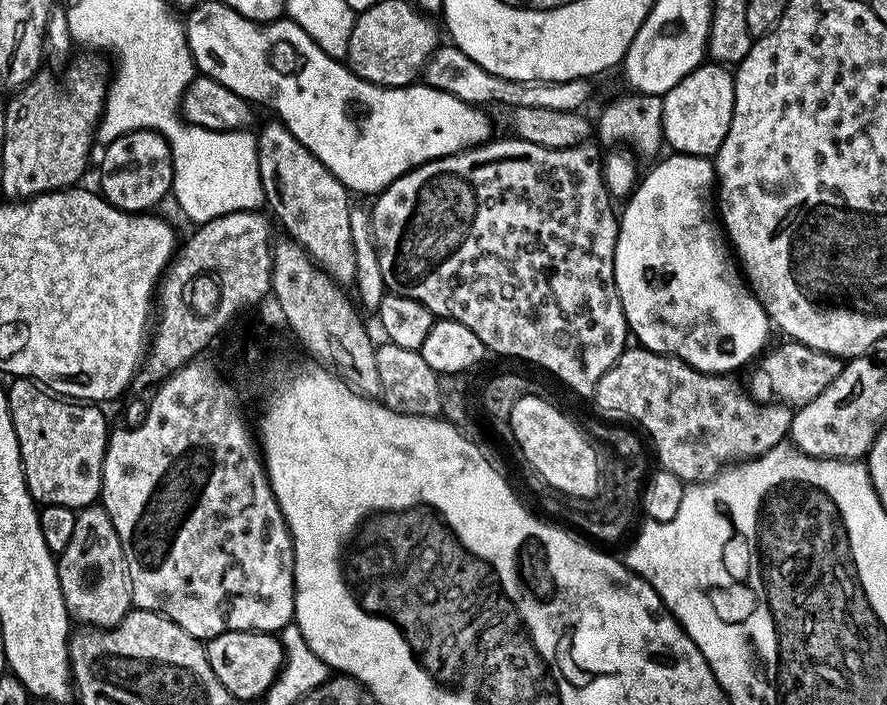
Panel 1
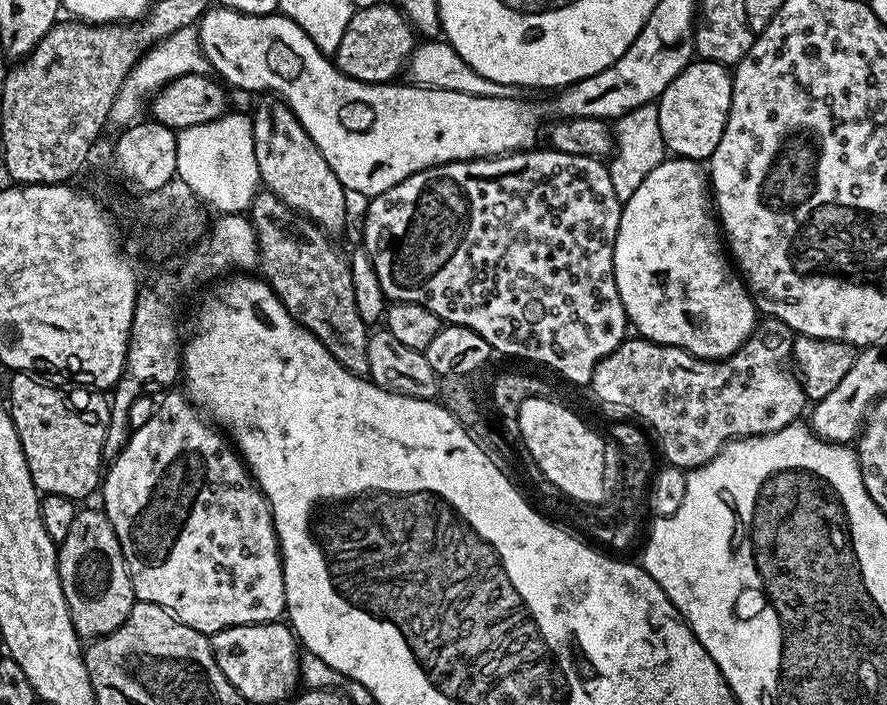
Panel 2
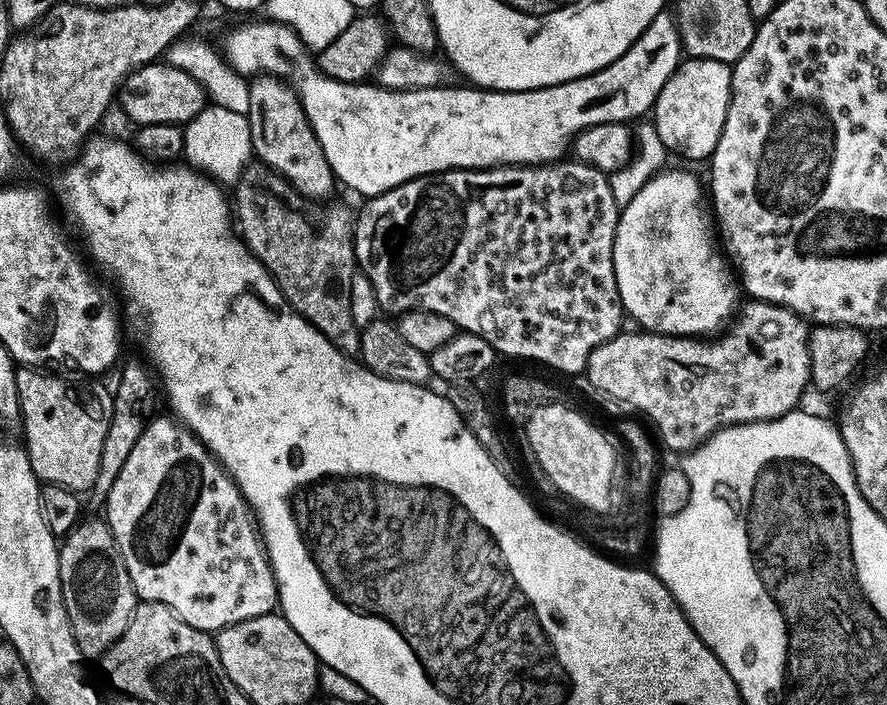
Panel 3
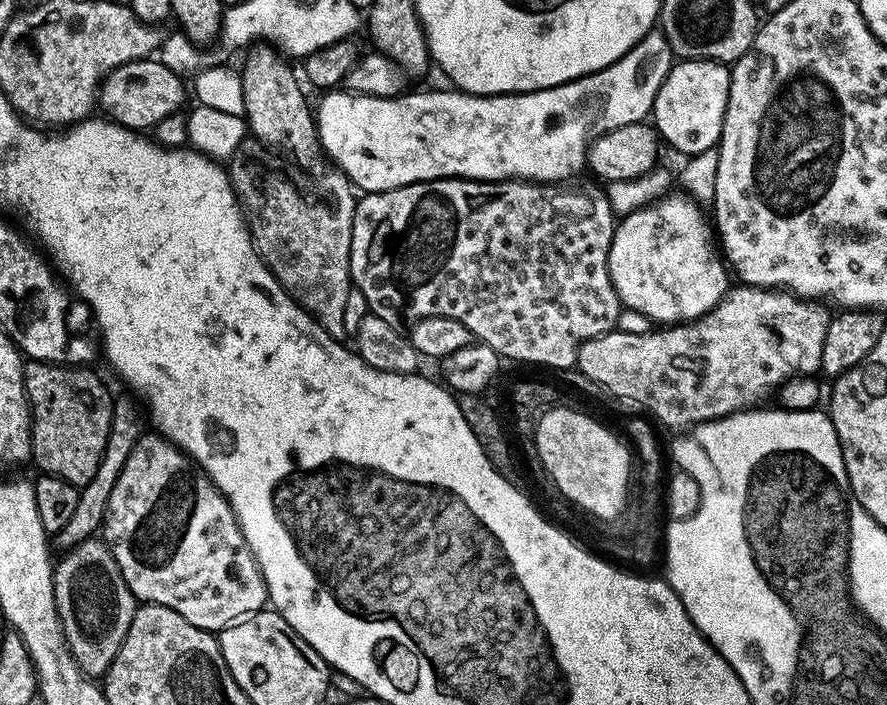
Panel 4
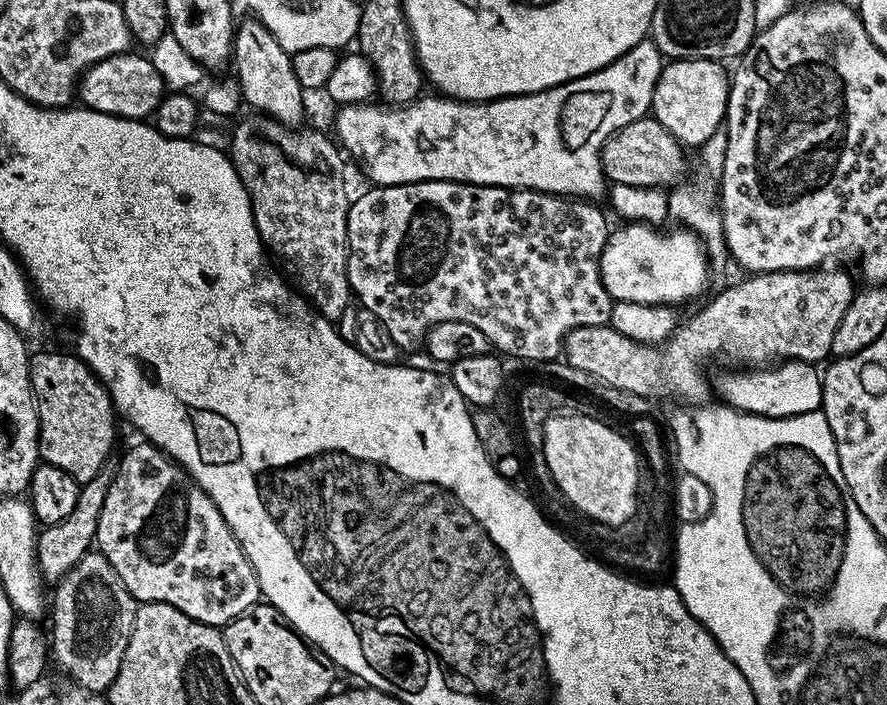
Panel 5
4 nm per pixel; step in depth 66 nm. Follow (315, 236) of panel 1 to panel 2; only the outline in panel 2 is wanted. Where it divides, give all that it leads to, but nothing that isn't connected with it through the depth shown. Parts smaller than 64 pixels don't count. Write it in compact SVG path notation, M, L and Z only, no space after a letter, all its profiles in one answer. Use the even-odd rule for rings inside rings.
M279 98L264 99L268 100L257 106L256 117L250 125L261 185L325 233L342 231L348 220L349 197L342 182L338 182L338 174L330 170L330 162L322 158L322 150L314 146L310 134L306 134L288 105Z

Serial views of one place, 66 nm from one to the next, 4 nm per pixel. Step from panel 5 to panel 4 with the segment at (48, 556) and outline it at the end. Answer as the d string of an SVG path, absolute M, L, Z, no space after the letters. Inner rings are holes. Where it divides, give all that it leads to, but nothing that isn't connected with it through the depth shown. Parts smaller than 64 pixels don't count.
M132 394L127 395L117 395L112 401L110 434L106 434L106 446L102 450L98 470L94 470L94 478L90 478L90 482L86 482L80 488L78 506L74 510L73 516L70 517L70 522L66 522L66 526L62 526L62 530L55 533L54 544L55 547L57 544L60 550L73 548L78 542L89 539L93 534L101 531L104 515L110 502L110 494L114 494L114 482L118 482L118 474L122 474L122 466L126 466L126 458L130 458L130 450L134 450L134 446L140 441L140 437L145 431L145 413L142 411L137 397Z

